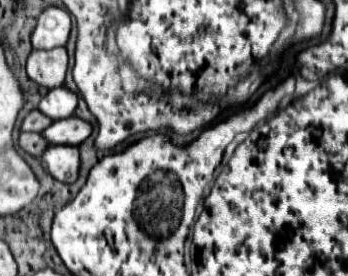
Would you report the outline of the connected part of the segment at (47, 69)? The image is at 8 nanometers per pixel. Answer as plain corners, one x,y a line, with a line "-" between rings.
55,47
49,51
33,49
27,59
27,75
35,83
39,83
47,89
53,89
53,87
65,83
67,65
69,65
69,61
67,61
65,47

